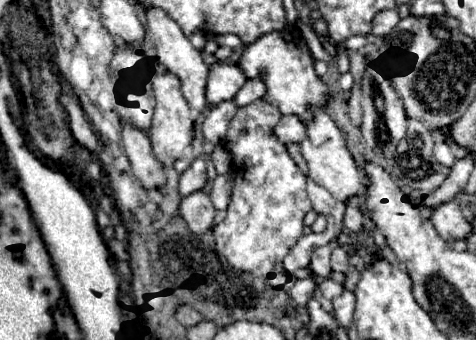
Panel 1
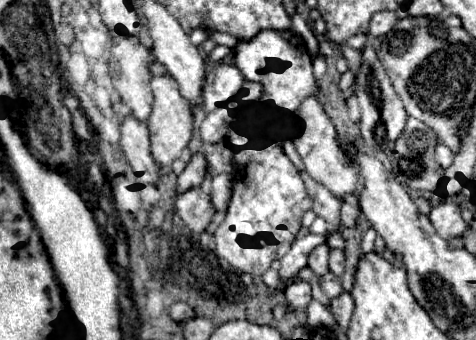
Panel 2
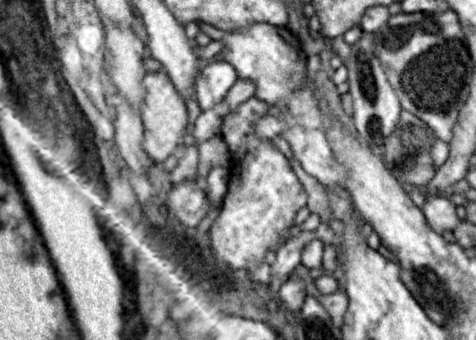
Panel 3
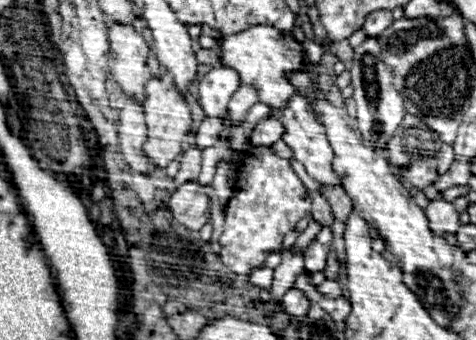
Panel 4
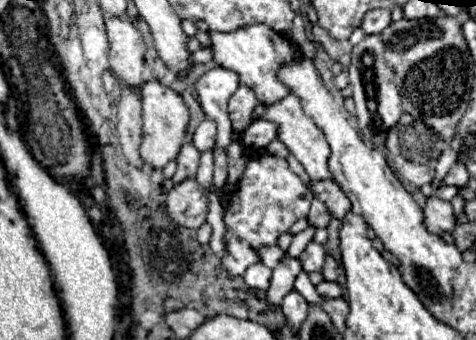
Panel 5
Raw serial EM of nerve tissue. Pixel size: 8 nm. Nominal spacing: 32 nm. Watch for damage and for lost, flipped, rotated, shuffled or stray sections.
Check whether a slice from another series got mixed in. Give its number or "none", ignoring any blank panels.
none

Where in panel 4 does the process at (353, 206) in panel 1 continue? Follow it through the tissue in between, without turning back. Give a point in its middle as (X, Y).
(340, 203)

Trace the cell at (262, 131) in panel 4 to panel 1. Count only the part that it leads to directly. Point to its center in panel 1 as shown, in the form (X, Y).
(289, 130)

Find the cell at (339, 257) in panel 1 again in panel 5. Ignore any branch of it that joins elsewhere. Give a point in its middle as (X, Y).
(330, 271)

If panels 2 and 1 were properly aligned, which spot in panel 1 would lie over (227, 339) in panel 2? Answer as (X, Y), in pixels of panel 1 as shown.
(227, 339)

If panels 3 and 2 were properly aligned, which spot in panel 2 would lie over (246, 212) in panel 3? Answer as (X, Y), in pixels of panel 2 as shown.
(251, 216)

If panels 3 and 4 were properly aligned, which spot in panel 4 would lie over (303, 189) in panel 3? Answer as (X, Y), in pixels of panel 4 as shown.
(308, 193)

